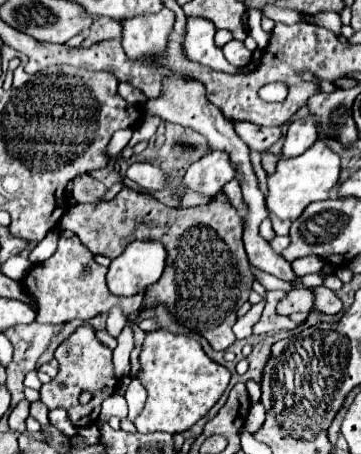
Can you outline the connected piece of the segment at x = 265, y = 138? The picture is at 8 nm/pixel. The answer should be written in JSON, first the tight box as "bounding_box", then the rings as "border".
{"bounding_box":[233,123,281,153],"border":[[[233,123],[237,135],[249,145],[249,149],[265,153],[273,143],[279,141],[281,129],[279,127],[257,127],[255,123]]]}

